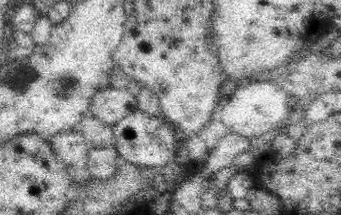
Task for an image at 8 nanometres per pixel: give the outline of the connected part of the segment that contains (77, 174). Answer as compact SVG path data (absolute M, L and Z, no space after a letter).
M74 129L69 132L60 132L49 142L58 160L66 164L74 183L80 183L80 185L72 185L72 189L83 186L85 182L93 179L87 170L87 153L90 147L86 145L82 132L76 132Z

